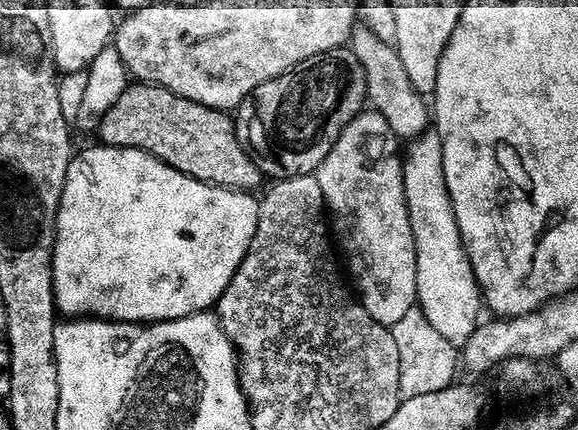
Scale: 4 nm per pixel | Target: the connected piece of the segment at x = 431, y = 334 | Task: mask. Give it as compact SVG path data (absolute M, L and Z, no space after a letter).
M414 307L391 328L398 349L399 395L402 400L422 393L437 392L454 382L455 365L459 359L454 344L445 340L431 325L423 312Z

